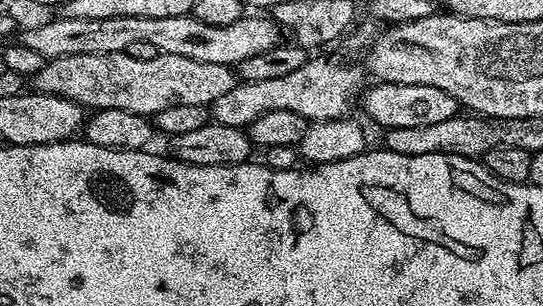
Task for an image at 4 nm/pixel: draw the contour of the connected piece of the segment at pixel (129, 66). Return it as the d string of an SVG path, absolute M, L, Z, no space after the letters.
M130 52L109 56L61 56L44 61L41 72L33 76L38 93L61 96L92 111L121 108L148 116L181 104L210 107L211 102L229 92L236 81L236 71L225 64L201 64L201 60L189 60L189 56L161 53L153 56L153 60L133 60Z

